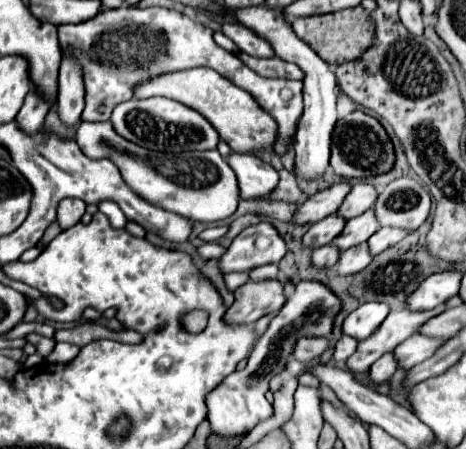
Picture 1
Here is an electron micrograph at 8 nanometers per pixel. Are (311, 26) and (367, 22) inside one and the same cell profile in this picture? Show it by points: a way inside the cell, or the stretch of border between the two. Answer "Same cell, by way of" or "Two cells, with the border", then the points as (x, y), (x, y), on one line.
Same cell, by way of (335, 25)

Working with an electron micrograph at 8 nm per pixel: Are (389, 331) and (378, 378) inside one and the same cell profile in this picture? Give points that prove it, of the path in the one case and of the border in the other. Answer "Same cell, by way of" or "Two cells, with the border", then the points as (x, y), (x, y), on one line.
Two cells, with the border (367, 374), (369, 372), (369, 369), (373, 366), (373, 363), (377, 362), (377, 359), (380, 359), (383, 355), (385, 355), (386, 352), (393, 352)

